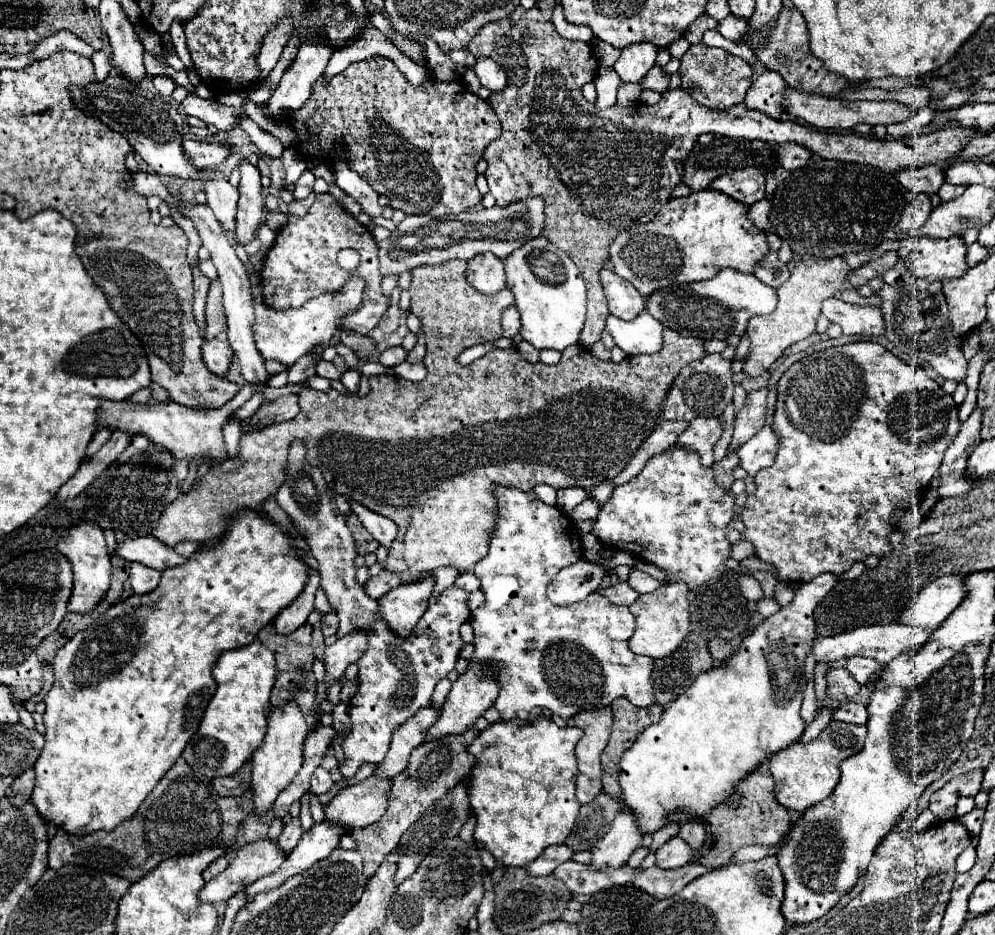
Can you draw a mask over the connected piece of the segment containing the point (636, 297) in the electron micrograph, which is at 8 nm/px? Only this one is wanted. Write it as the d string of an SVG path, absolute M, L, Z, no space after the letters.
M603 268L599 276L609 302L609 314L623 320L631 320L645 310L645 298L637 292L637 288L633 288L633 284L619 278L613 270L607 268Z

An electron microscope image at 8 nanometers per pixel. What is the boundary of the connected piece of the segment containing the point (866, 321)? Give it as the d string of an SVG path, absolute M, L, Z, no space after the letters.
M829 298L823 302L823 316L829 322L835 322L843 328L843 334L863 334L863 336L881 336L885 332L883 312L875 306L855 306L847 304L841 298Z

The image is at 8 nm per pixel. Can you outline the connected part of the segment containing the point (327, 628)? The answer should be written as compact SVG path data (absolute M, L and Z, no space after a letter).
M335 612L323 614L321 630L323 630L323 634L325 634L325 636L333 636L333 634L337 632L337 614L335 614Z

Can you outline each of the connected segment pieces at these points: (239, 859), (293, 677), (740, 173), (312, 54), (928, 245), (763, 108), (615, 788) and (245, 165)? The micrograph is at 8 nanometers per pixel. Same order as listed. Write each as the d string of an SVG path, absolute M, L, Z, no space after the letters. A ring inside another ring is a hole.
M263 838L263 840L257 840L257 842L251 842L251 844L245 844L237 850L237 856L235 860L219 874L215 876L213 880L209 880L205 884L205 888L199 892L199 900L201 902L211 902L211 904L219 904L219 902L227 902L235 892L239 892L243 886L249 886L253 884L255 880L259 880L261 876L267 876L271 872L275 872L283 860L285 860L285 852L281 852L281 848L277 848L277 840L269 840L269 838Z
M267 624L265 628L261 628L261 632L257 634L257 638L275 654L277 660L277 682L275 688L271 692L271 708L281 708L287 702L295 702L299 706L299 710L303 712L303 716L307 718L309 728L313 730L319 724L319 716L321 716L321 706L317 704L317 690L315 690L315 674L313 674L313 648L311 648L311 624L303 624L297 632L289 634L289 636L281 636L277 632L273 632L273 624ZM313 708L317 708L319 716L313 716Z
M741 168L719 176L709 188L729 194L743 204L755 204L765 196L765 174L759 168Z
M317 38L313 46L301 46L295 62L285 70L279 86L265 102L271 116L279 116L281 112L295 112L305 104L329 62L333 52L329 48L331 46L327 42L317 42Z
M923 236L919 238L917 248L907 256L905 264L917 278L959 278L969 270L965 252L967 246L959 236L953 236L949 240L933 240Z
M765 72L761 74L749 88L747 96L745 96L745 104L747 108L759 110L771 118L781 118L783 112L783 90L785 90L785 82L781 76L777 76L775 72Z
M617 698L611 704L615 724L611 732L611 740L601 756L601 768L603 768L603 790L615 798L621 800L621 788L619 788L619 774L617 774L617 764L623 756L625 750L629 750L635 742L635 738L651 724L655 724L661 714L663 706L653 704L649 708L637 708L629 704L625 698Z
M241 162L239 192L241 192L241 198L239 198L237 218L235 218L237 226L233 232L233 240L239 246L247 246L255 238L255 232L263 220L263 208L265 208L259 170L249 162Z

